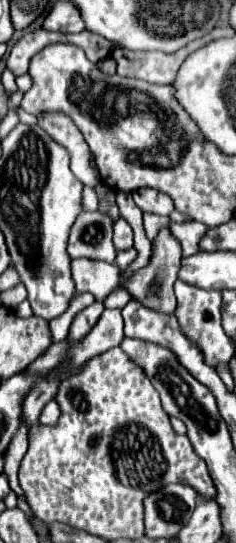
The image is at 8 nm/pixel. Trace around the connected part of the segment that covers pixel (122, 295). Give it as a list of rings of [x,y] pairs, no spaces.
[[[121,288],[121,290],[115,290],[115,294],[109,294],[103,300],[103,304],[105,308],[123,308],[129,300],[131,300],[131,294],[127,292],[127,288]]]

